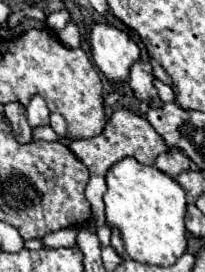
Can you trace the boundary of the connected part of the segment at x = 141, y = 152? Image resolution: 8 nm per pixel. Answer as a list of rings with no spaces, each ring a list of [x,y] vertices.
[[[120,109],[120,111],[114,111],[114,115],[110,117],[110,121],[106,123],[104,127],[104,133],[100,137],[92,137],[88,141],[72,141],[70,145],[72,153],[88,167],[90,171],[90,181],[86,185],[86,197],[88,201],[92,203],[92,217],[86,225],[82,225],[84,229],[90,229],[90,231],[96,231],[98,227],[104,225],[104,201],[102,201],[102,195],[104,195],[104,189],[106,189],[106,173],[108,169],[124,159],[124,157],[136,157],[136,161],[140,161],[142,165],[152,165],[154,159],[164,151],[164,149],[170,149],[168,145],[164,145],[164,141],[160,141],[160,135],[152,129],[152,125],[148,125],[148,121],[138,115],[138,113],[132,113],[128,109]]]

